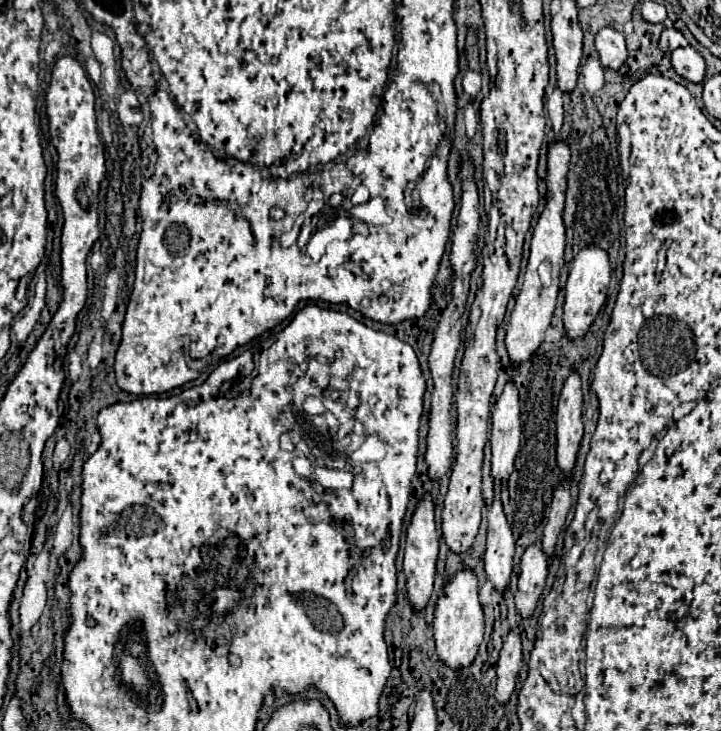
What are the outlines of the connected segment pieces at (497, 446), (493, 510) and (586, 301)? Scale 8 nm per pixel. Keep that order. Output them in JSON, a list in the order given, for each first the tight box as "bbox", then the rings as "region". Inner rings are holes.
[{"bbox":[492,381,520,491],"region":[[[508,381],[500,397],[496,399],[492,411],[492,475],[494,475],[494,491],[500,491],[512,473],[514,459],[520,451],[520,401],[518,401],[518,387]]]},{"bbox":[484,495,514,591],"region":[[[494,495],[494,503],[488,509],[488,541],[484,553],[484,569],[488,581],[498,591],[504,591],[508,587],[508,579],[512,573],[512,557],[514,557],[514,537],[502,511],[500,495]]]},{"bbox":[564,245,612,339],"region":[[[588,245],[580,249],[580,253],[574,257],[574,265],[566,283],[566,303],[564,303],[564,327],[568,337],[572,339],[584,337],[584,333],[592,325],[594,317],[604,305],[604,299],[610,287],[610,273],[612,269],[610,269],[608,253],[598,245]]]}]

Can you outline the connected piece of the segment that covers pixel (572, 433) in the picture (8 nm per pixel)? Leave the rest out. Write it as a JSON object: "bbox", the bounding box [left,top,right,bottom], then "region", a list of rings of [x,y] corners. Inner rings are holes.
{"bbox":[556,371,584,473],"region":[[[572,371],[562,387],[560,399],[558,399],[558,409],[556,409],[556,449],[558,449],[558,465],[562,473],[572,471],[576,453],[580,447],[580,439],[584,433],[582,425],[582,385],[580,385],[580,375]]]}

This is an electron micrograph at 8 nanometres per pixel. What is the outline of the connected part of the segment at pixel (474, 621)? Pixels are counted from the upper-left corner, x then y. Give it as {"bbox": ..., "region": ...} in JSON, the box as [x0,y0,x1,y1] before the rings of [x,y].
{"bbox":[432,569,484,669],"region":[[[460,569],[444,585],[444,589],[440,591],[438,601],[436,601],[432,627],[434,627],[436,651],[448,667],[458,669],[458,667],[466,667],[474,661],[478,645],[482,643],[482,635],[484,635],[484,613],[482,613],[482,605],[478,601],[478,577],[472,569]]]}

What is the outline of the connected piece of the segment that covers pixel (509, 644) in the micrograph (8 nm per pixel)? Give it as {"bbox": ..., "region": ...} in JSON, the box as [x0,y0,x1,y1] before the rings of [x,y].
{"bbox":[496,629,522,703],"region":[[[510,629],[502,651],[500,651],[500,659],[498,659],[498,685],[496,685],[496,699],[500,703],[506,703],[510,693],[514,691],[514,685],[518,681],[518,671],[522,667],[522,641],[520,641],[520,631],[518,629]]]}

